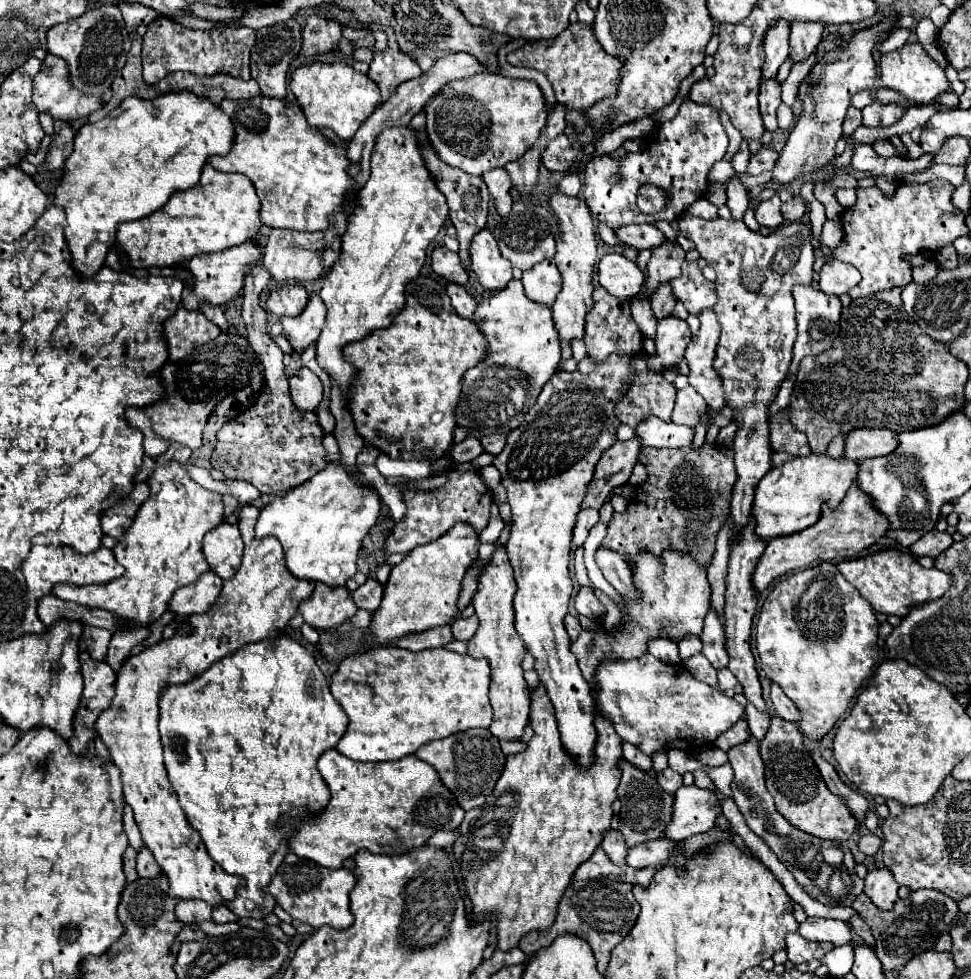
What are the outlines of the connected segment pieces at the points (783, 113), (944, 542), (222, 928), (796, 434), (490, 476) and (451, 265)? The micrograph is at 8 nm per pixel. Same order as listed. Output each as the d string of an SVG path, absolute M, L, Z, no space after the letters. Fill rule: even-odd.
M783 103L778 107L777 118L779 128L782 130L789 130L794 123L792 109Z
M930 530L926 532L918 542L914 542L910 546L910 552L916 556L940 556L950 544L952 544L952 536L948 532L938 532L938 530Z
M212 920L203 921L198 926L209 936L228 935L232 932L238 932L242 928L236 922L216 924Z
M784 408L782 412L770 416L770 446L774 452L782 448L784 452L790 452L794 456L810 454L806 434L796 430L790 422L790 408Z
M492 464L482 468L482 478L484 478L484 484L486 484L486 486L490 486L490 490L492 490L492 488L496 488L496 486L500 484L500 472L498 472Z
M436 246L430 256L432 270L444 278L446 282L454 284L466 284L468 282L468 270L462 266L462 260L456 252L450 252L446 246Z

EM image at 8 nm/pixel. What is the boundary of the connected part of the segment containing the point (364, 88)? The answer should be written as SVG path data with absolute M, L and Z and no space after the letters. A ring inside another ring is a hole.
M312 62L294 70L290 80L290 90L296 96L302 110L306 110L306 118L310 126L330 128L344 142L350 142L362 122L378 108L382 94L380 88L366 74L356 72L348 64L328 64L328 62Z

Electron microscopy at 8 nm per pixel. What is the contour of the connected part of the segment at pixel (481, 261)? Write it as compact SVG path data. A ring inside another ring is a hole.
M488 228L480 230L470 244L470 260L472 270L478 278L478 282L484 286L484 290L498 292L508 286L512 280L512 264L502 258L494 236Z

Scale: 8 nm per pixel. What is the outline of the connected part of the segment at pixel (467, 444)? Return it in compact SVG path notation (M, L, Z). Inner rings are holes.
M464 438L462 442L454 444L450 448L450 454L456 462L472 462L474 458L478 458L482 454L482 442L478 438Z

